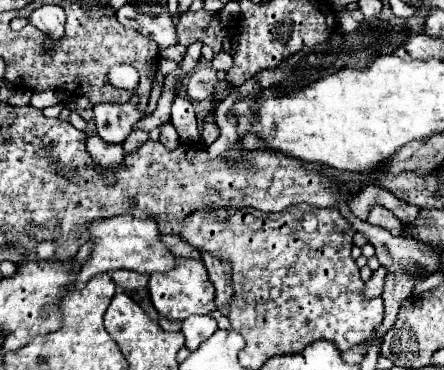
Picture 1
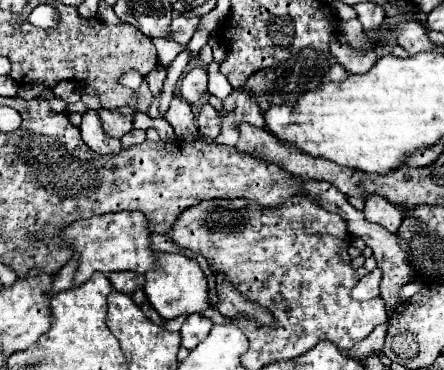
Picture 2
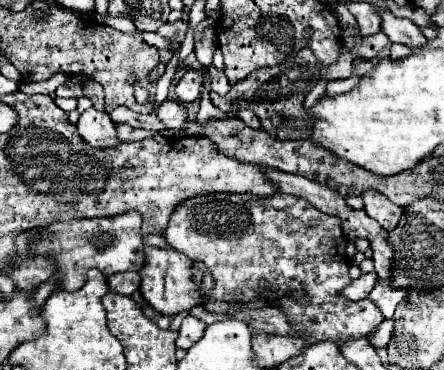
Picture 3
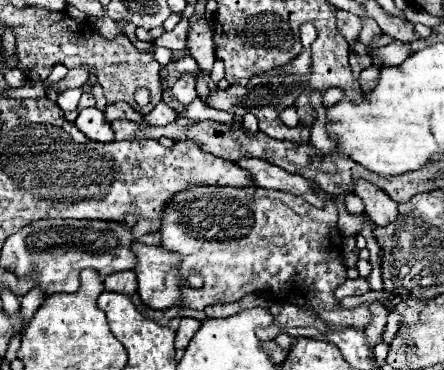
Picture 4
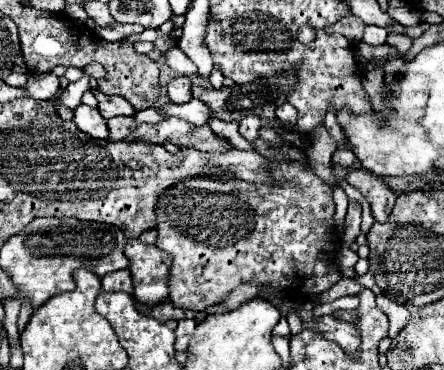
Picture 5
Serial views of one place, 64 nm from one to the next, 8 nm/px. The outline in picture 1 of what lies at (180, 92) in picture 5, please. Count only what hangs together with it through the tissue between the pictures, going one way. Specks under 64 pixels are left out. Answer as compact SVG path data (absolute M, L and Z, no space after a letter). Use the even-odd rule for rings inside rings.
M196 68L186 82L186 96L190 100L204 100L208 96L212 96L214 84L216 84L218 76L216 70L212 68Z

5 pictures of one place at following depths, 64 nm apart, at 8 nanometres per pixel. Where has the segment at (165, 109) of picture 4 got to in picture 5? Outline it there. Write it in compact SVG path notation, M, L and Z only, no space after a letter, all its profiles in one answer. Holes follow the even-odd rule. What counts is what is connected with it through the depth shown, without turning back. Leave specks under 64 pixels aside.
M148 108L148 110L136 110L136 112L134 112L134 118L136 118L138 122L150 122L150 124L154 124L154 122L158 122L162 116L158 114L156 108Z

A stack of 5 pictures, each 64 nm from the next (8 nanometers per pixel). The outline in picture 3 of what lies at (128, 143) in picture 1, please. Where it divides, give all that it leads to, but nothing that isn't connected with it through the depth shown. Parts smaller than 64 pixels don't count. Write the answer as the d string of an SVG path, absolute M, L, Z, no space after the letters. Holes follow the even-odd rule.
M116 124L116 130L118 130L120 142L136 142L136 140L144 140L144 138L154 136L152 130L138 130L138 128L132 128L130 124Z

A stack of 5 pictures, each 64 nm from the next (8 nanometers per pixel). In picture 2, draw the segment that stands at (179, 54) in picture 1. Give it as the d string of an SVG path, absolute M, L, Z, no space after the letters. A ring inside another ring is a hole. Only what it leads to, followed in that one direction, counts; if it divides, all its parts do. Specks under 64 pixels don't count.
M152 38L152 44L156 46L158 50L158 60L162 66L170 66L174 62L174 58L180 54L182 46L174 40L168 40L168 38Z

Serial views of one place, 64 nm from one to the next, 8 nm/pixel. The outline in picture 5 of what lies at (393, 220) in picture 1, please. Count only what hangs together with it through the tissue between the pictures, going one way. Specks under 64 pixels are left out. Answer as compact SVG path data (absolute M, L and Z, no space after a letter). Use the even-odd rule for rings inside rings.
M364 168L348 172L346 182L350 186L358 188L366 196L366 200L372 206L372 216L378 222L386 222L398 194L392 192L392 188L388 188L388 184L384 180L380 180L376 174L372 174L372 172L364 170Z

